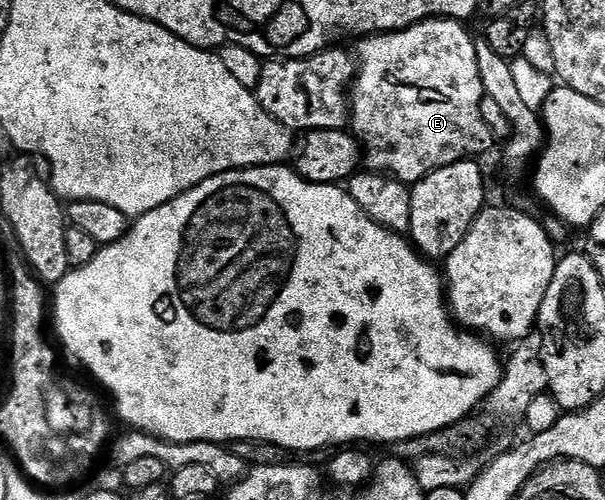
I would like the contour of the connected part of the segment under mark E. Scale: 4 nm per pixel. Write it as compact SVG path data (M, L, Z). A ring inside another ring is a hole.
M433 19L431 21L420 21L417 25L410 26L409 29L397 29L394 33L368 35L357 44L361 45L357 49L354 49L354 56L358 62L358 72L356 80L352 82L352 91L350 94L350 125L362 142L364 152L362 157L363 164L371 172L387 173L388 176L397 177L399 181L411 187L426 175L430 175L442 167L450 167L450 163L480 159L483 158L483 153L491 151L492 145L494 145L494 138L490 127L486 125L486 120L483 118L486 77L482 69L480 73L480 57L476 54L476 45L472 42L471 35L464 28L465 26L458 21Z

